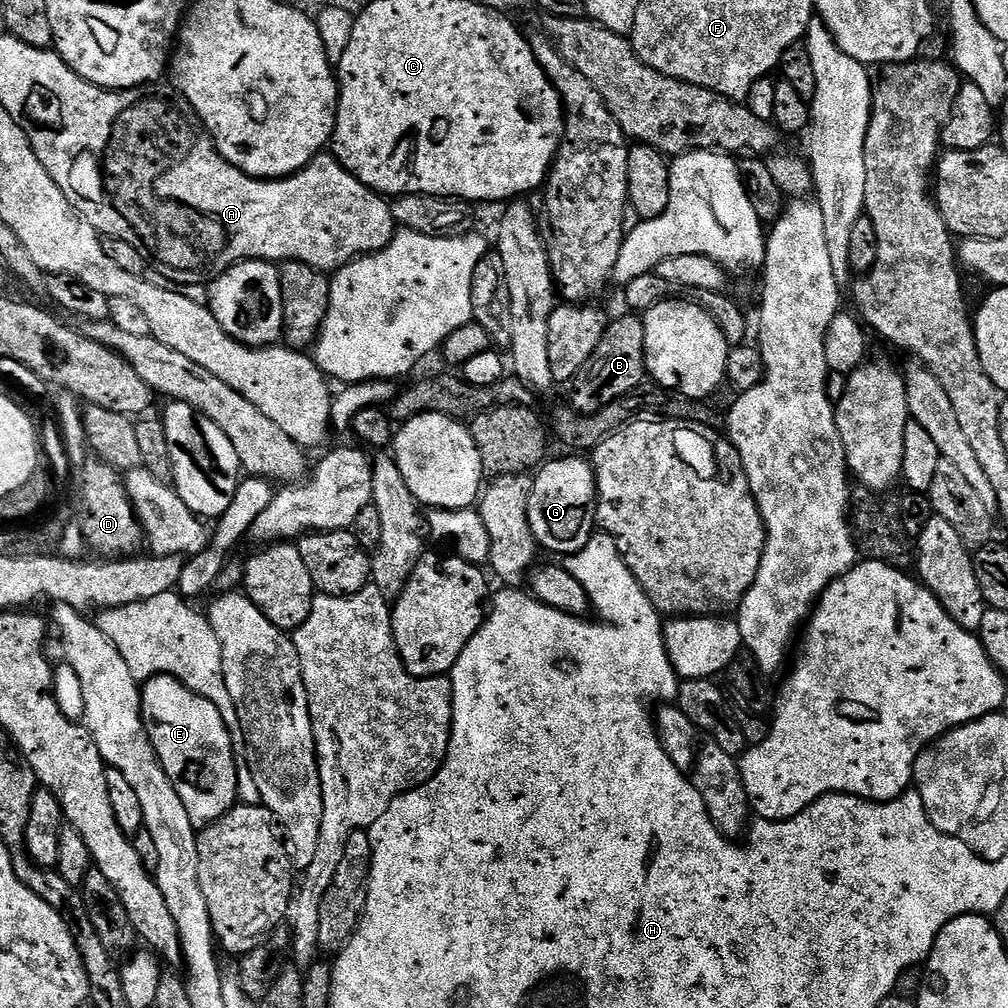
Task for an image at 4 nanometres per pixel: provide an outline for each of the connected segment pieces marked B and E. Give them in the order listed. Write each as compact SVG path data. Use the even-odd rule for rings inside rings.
M628 314L620 324L620 332L605 332L602 342L598 342L598 350L594 350L594 354L586 358L586 366L582 366L582 370L578 370L578 374L570 381L572 393L569 394L567 403L575 412L582 414L594 414L602 410L602 406L610 406L614 398L622 398L645 383L645 358L646 334L643 319Z
M155 676L143 681L140 689L140 717L144 720L144 729L148 732L160 764L166 770L170 782L174 782L174 790L178 790L178 798L182 798L182 806L186 806L186 814L190 814L193 826L197 830L203 830L218 818L225 816L238 800L236 795L238 752L232 747L228 727L218 706L194 694L194 690L186 687L181 680L176 680L172 676Z

